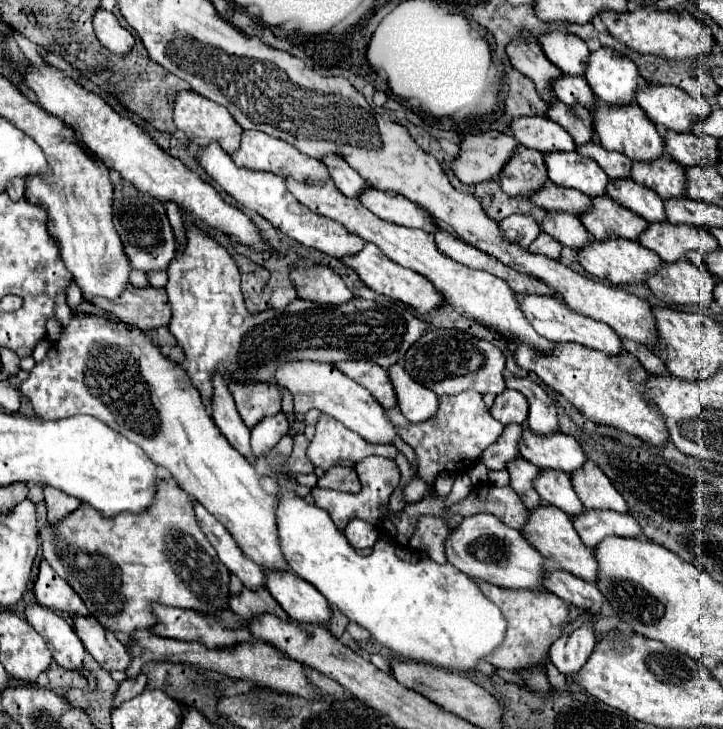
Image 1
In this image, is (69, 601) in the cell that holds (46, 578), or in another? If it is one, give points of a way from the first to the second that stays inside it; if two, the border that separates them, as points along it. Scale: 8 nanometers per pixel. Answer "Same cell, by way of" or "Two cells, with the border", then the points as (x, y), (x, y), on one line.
Same cell, by way of (40, 584), (43, 600)

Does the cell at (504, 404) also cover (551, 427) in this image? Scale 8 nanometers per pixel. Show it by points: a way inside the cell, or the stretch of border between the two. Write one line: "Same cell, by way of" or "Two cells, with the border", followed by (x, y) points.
Two cells, with the border (506, 388), (510, 390), (519, 391), (519, 393), (522, 393), (527, 398), (528, 417), (526, 424)

